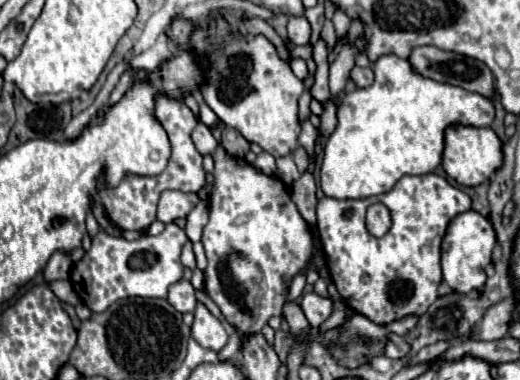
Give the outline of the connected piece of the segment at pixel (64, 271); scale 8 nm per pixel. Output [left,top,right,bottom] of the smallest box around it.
[44,252,72,282]

